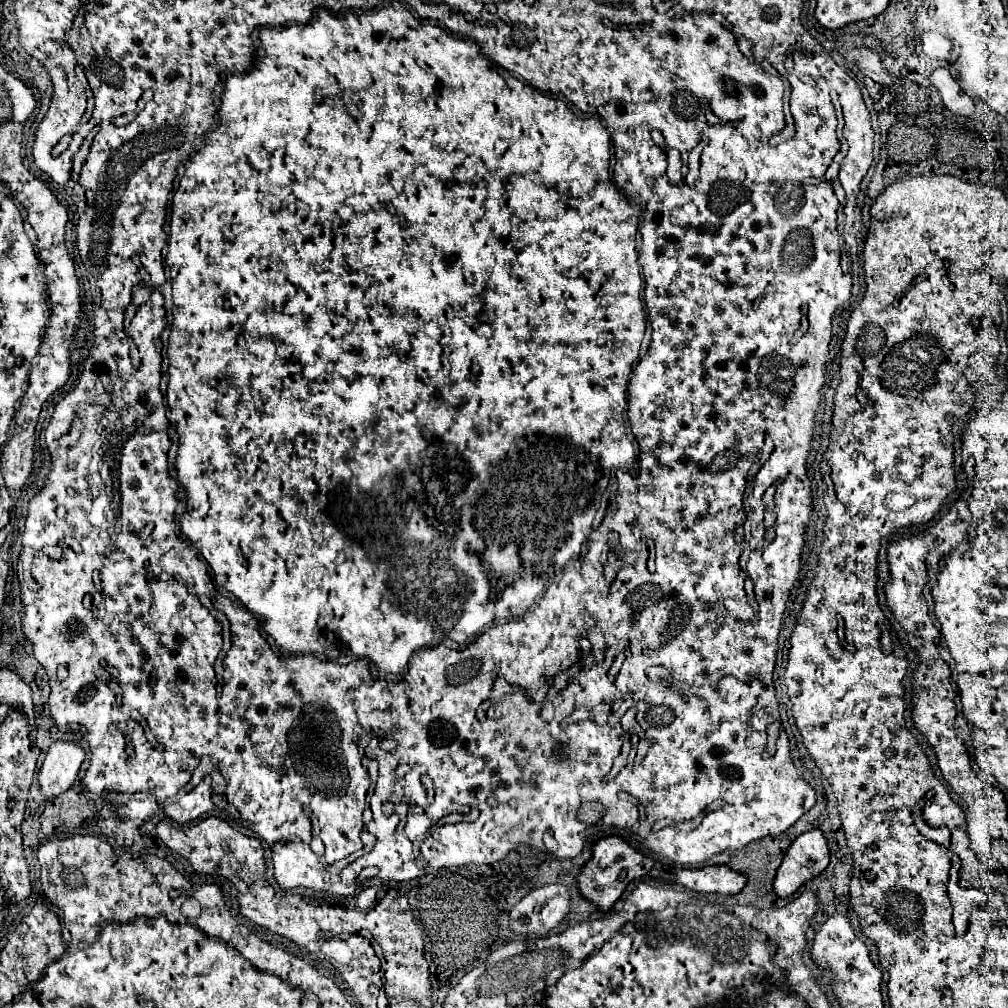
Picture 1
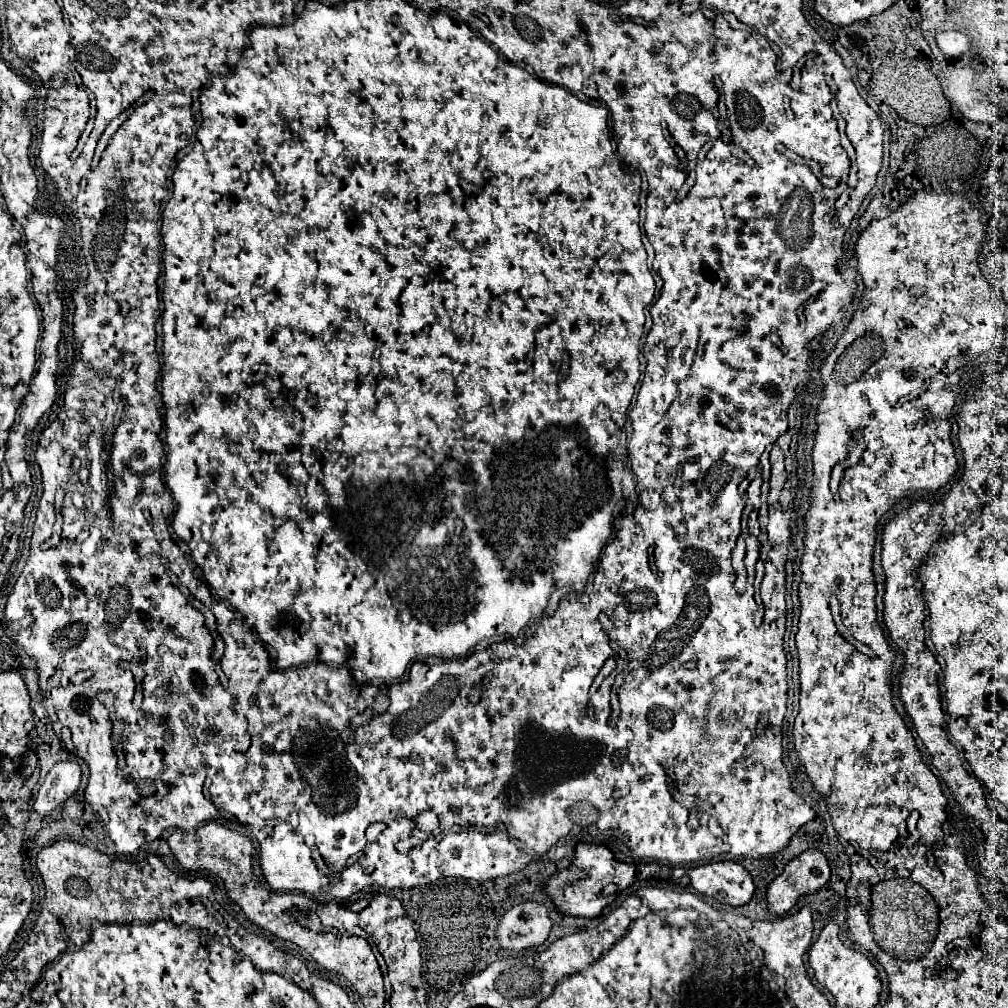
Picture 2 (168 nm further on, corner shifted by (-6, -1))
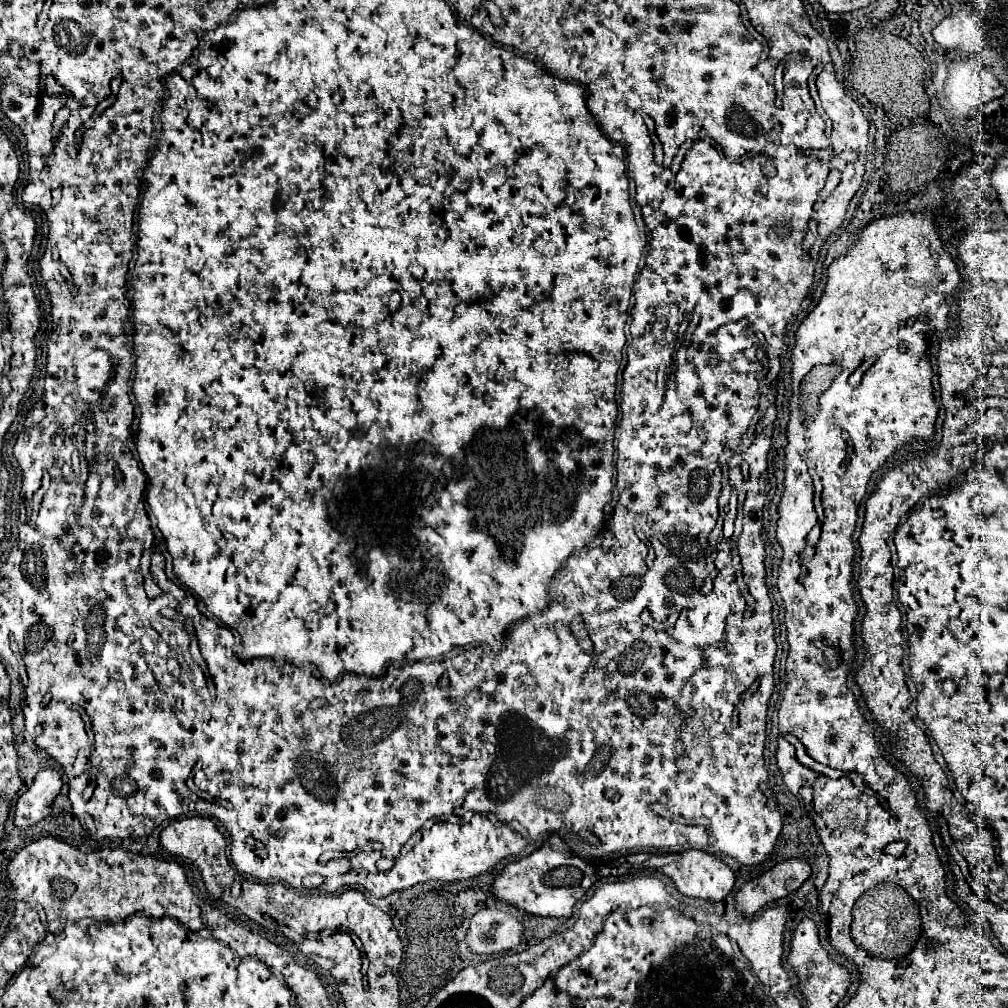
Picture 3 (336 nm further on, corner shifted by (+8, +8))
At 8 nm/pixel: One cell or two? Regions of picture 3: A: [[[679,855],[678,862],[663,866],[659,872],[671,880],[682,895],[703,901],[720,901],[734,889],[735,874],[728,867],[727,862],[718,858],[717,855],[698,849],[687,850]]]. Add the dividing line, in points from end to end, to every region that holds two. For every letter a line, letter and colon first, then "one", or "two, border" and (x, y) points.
A: one

